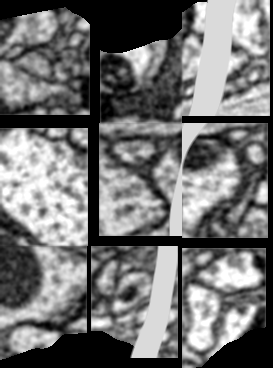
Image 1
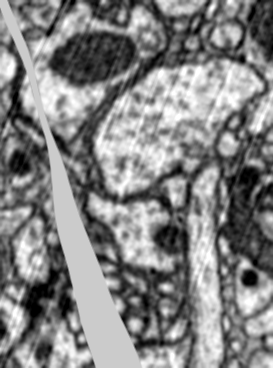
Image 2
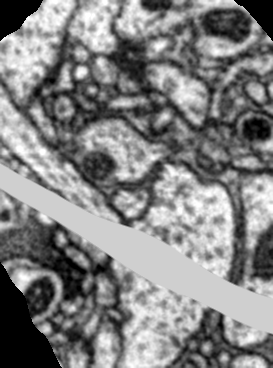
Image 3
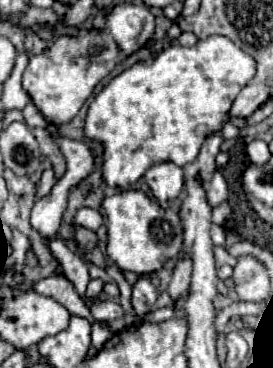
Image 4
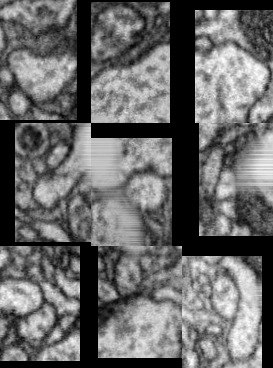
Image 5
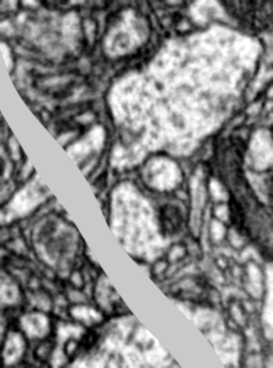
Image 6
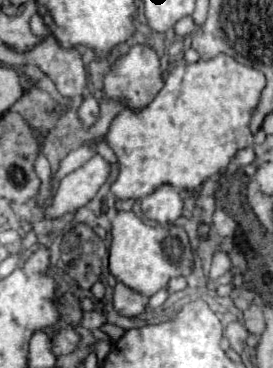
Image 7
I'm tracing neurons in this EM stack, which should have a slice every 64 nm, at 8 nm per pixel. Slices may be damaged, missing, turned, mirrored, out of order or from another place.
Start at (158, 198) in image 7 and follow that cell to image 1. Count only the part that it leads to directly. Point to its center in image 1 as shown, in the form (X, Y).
(135, 152)

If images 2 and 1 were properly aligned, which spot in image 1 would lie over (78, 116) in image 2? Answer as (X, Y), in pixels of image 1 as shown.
(69, 260)

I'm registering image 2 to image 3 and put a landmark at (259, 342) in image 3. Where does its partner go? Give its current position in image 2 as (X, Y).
(146, 12)

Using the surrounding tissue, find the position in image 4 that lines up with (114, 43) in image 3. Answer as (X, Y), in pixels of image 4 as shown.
(71, 313)

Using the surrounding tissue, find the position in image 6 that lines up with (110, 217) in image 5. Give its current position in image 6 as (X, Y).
(129, 200)

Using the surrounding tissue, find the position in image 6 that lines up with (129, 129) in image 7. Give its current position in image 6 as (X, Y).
(128, 98)

